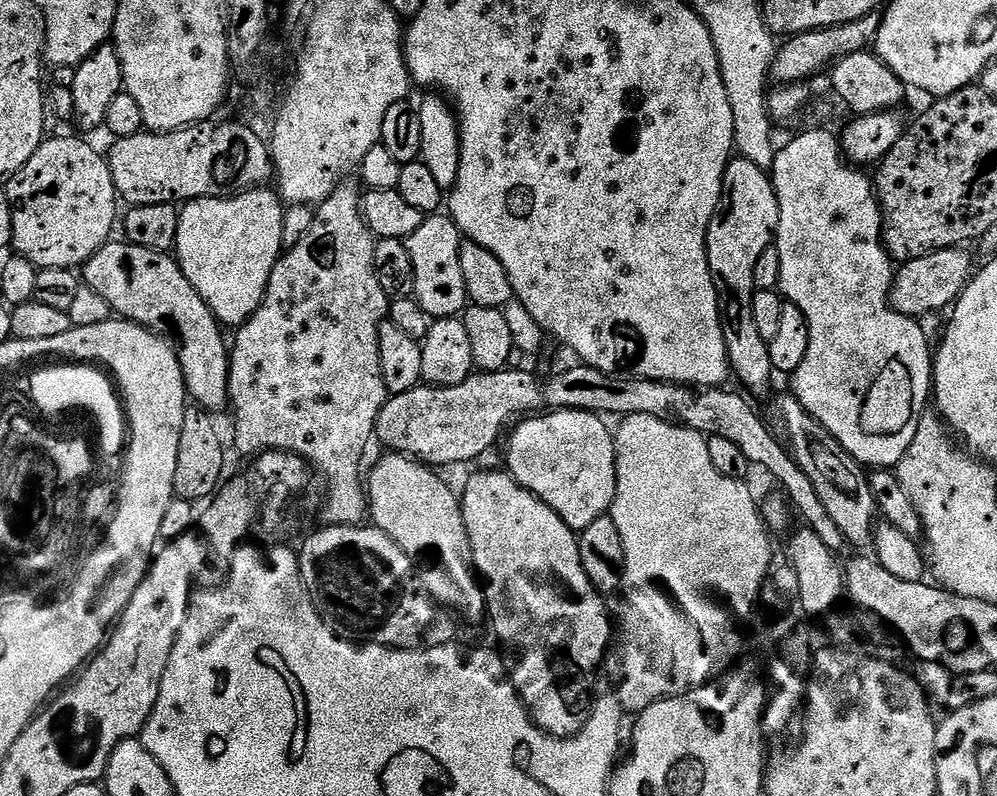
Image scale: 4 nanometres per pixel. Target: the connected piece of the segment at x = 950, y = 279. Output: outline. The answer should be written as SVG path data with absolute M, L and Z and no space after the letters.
M963 247L943 248L917 260L903 261L895 269L892 278L892 289L888 295L890 307L898 310L898 314L913 318L925 318L931 312L940 312L943 308L951 309L974 275L972 256L964 251L968 250Z

